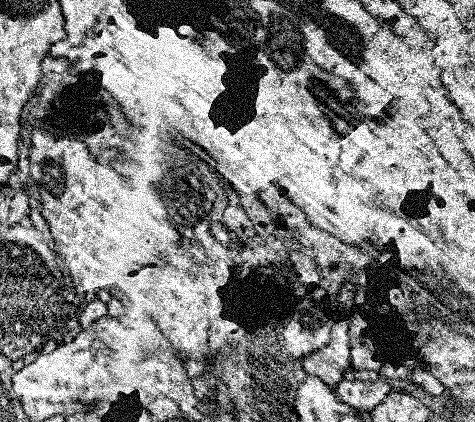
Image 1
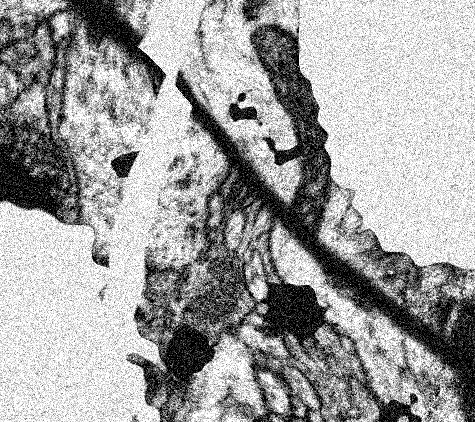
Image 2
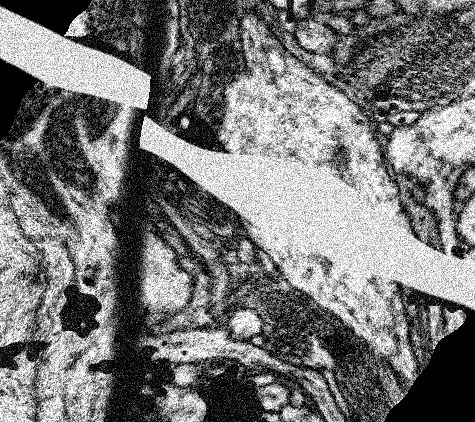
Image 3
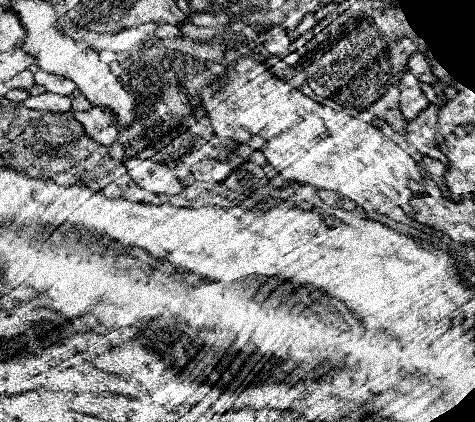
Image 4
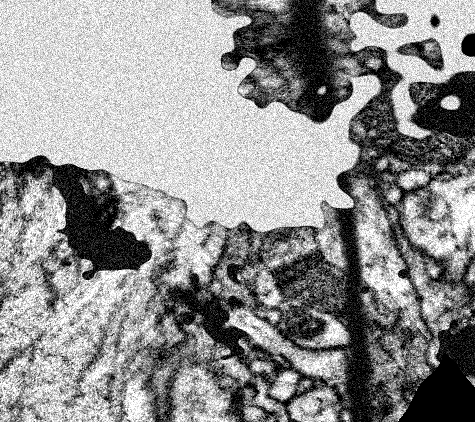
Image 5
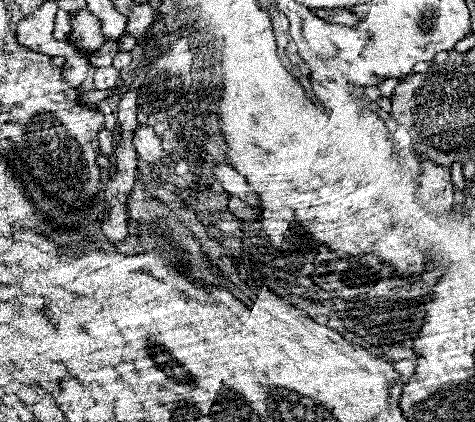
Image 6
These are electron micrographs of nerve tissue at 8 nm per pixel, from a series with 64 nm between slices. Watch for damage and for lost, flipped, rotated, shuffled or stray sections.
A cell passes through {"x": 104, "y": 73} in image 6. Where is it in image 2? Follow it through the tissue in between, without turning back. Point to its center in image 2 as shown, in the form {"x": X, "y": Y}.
{"x": 300, "y": 383}

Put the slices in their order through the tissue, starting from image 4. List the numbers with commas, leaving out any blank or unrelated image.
4, 2, 1, 5, 3, 6

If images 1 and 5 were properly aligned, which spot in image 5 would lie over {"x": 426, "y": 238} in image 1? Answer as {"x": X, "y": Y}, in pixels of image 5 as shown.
{"x": 148, "y": 356}

